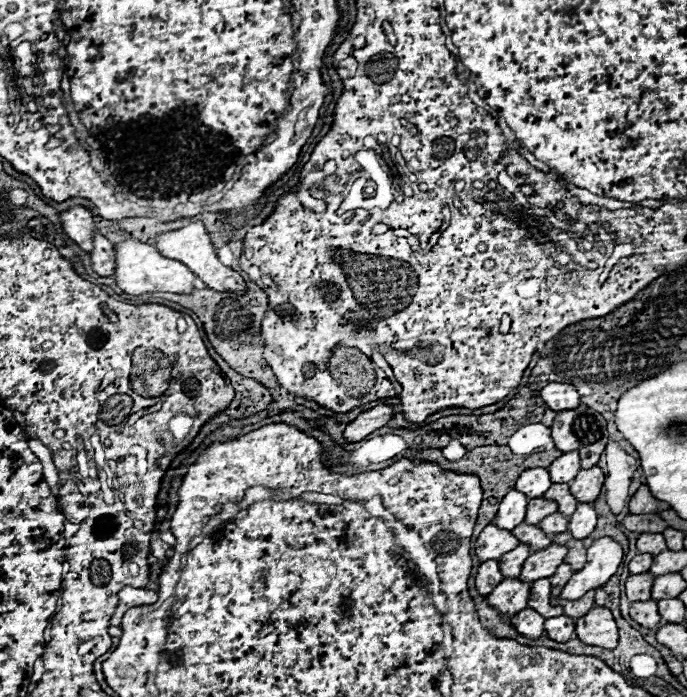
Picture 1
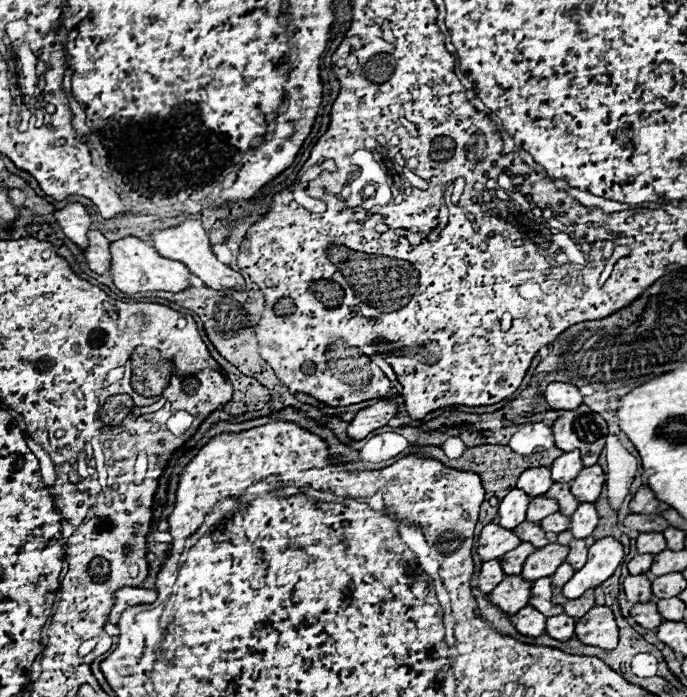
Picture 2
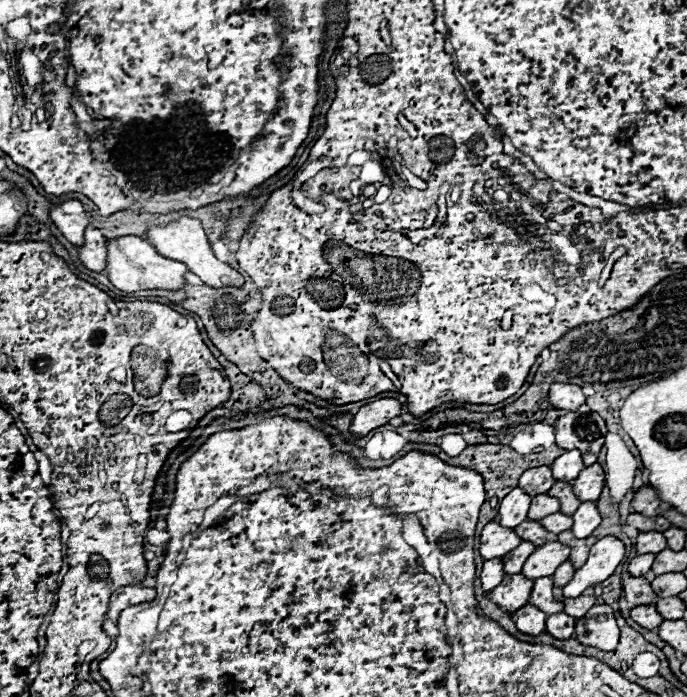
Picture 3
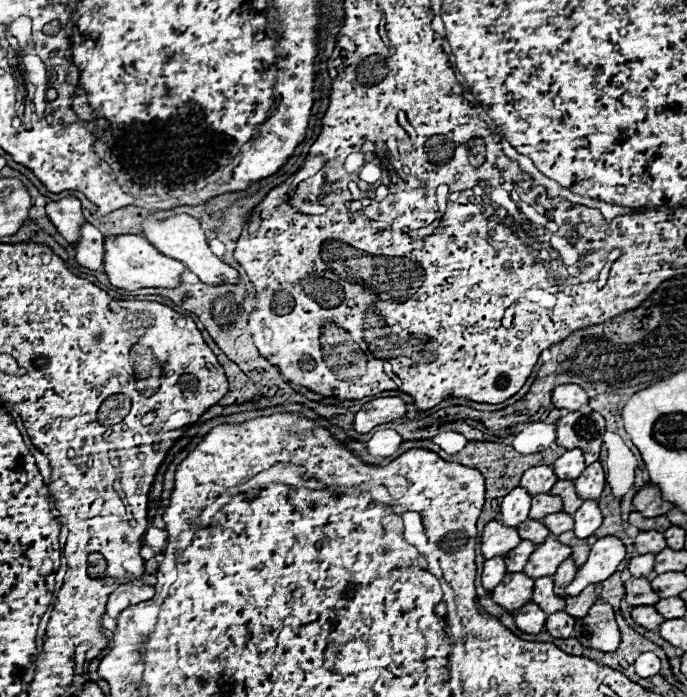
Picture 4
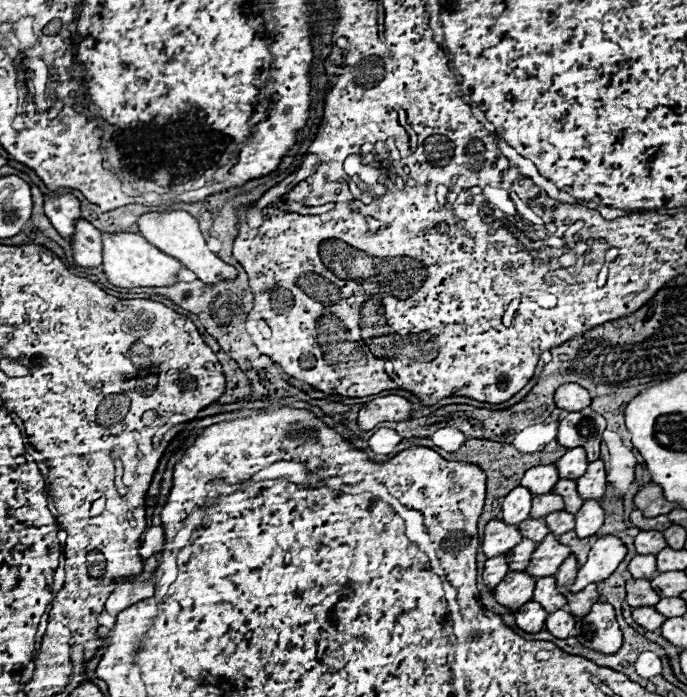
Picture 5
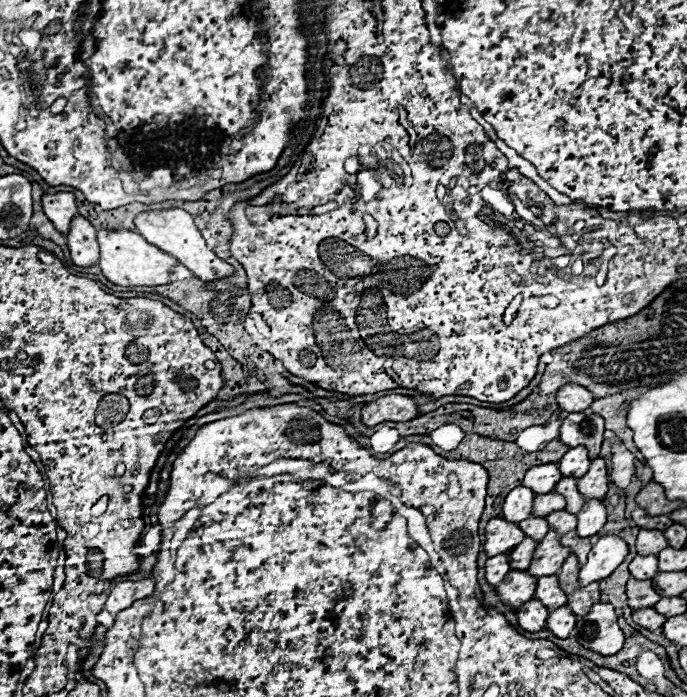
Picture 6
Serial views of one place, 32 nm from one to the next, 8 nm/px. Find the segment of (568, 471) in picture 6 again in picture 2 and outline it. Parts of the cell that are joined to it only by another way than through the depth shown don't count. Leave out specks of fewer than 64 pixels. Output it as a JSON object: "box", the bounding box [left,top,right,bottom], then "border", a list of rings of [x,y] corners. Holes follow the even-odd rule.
{"box":[552,450,582,482],"border":[[[578,450],[572,452],[564,452],[560,458],[556,458],[552,462],[552,480],[554,482],[570,482],[572,478],[576,478],[576,474],[582,470],[582,458]]]}

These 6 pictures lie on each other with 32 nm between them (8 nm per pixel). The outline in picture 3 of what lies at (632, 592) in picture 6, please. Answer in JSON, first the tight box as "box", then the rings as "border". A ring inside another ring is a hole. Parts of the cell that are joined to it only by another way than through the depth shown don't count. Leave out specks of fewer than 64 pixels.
{"box":[624,578,658,606],"border":[[[626,578],[624,580],[624,594],[628,604],[642,606],[642,604],[656,604],[658,596],[650,588],[650,582],[646,578]]]}

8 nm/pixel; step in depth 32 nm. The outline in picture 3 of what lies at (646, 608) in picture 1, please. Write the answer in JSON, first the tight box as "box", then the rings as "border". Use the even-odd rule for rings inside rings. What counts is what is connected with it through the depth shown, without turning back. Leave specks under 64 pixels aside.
{"box":[632,606,664,630],"border":[[[636,606],[632,610],[632,620],[638,622],[640,626],[648,628],[648,630],[654,630],[664,622],[664,618],[656,612],[654,606]]]}

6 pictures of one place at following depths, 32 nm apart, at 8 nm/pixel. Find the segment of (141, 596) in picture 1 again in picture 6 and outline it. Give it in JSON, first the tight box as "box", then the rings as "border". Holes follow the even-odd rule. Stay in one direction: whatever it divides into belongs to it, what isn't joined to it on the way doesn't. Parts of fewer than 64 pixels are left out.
{"box":[104,578,154,614],"border":[[[144,578],[144,580],[138,580],[138,582],[132,582],[132,580],[126,580],[126,582],[118,582],[110,594],[108,594],[108,600],[104,604],[104,608],[110,612],[110,614],[118,614],[120,610],[132,606],[136,600],[140,598],[146,598],[154,592],[154,580],[152,578]]]}

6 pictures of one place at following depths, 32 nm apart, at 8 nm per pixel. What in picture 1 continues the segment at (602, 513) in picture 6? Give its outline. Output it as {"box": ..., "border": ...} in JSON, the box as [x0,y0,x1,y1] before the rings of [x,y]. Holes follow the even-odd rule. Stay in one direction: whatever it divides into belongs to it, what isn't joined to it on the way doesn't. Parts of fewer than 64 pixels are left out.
{"box":[570,502,596,540],"border":[[[580,502],[576,512],[570,516],[570,534],[576,538],[576,540],[584,540],[586,536],[592,534],[592,530],[596,528],[596,512],[592,508],[592,504],[586,504],[586,502]]]}

